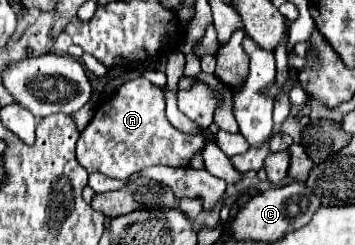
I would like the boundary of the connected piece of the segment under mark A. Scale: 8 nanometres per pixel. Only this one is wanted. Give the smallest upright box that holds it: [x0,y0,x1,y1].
[77,77,215,179]

